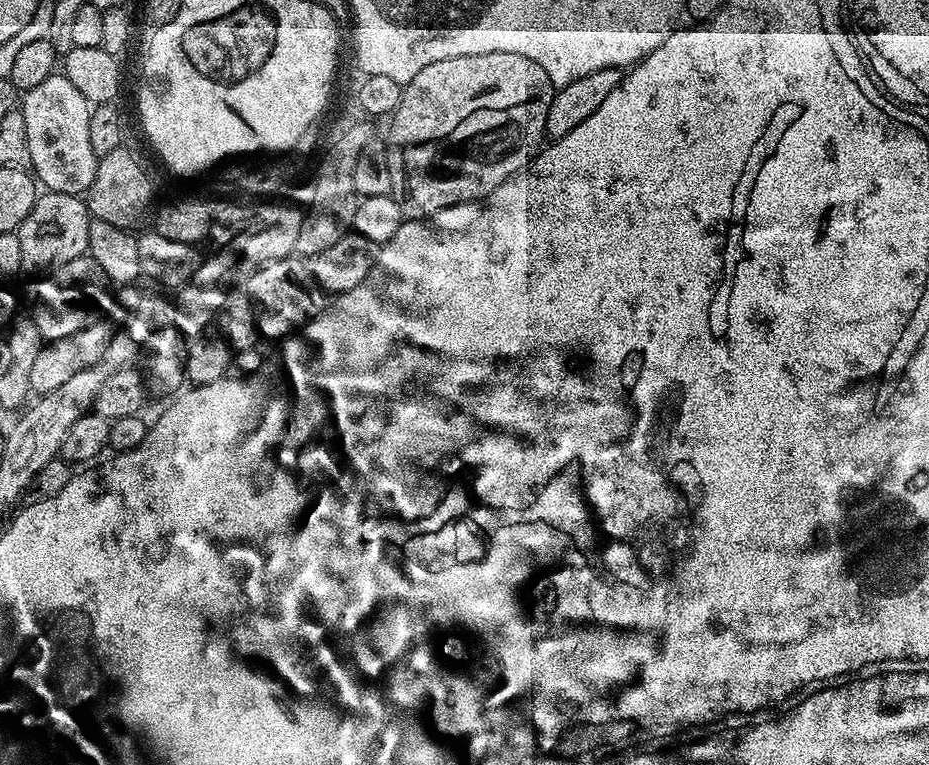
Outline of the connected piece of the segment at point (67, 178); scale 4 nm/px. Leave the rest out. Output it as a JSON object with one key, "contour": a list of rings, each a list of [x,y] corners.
{"contour":[[[54,74],[34,90],[23,93],[18,107],[22,118],[26,118],[26,142],[30,142],[35,179],[49,192],[83,197],[94,182],[98,159],[94,146],[90,146],[93,105],[63,74]]]}

